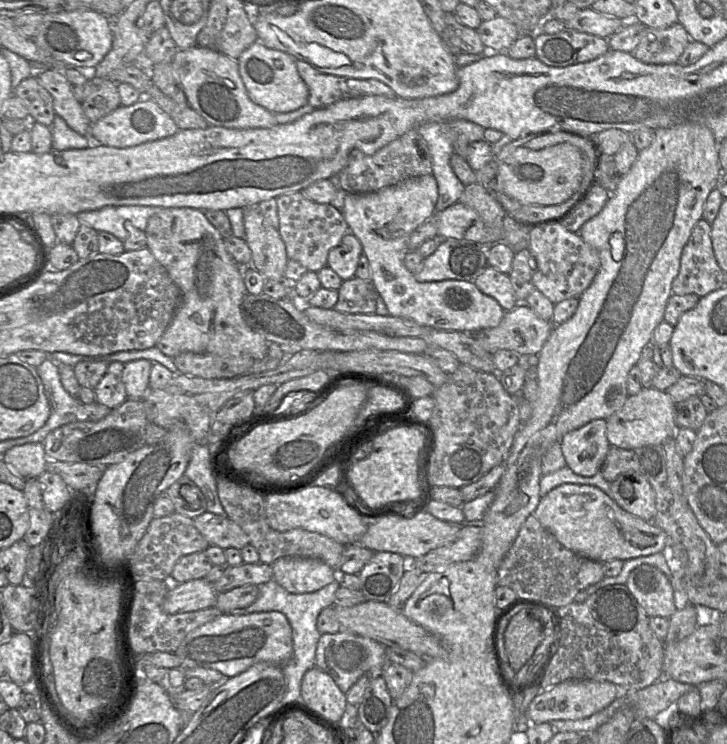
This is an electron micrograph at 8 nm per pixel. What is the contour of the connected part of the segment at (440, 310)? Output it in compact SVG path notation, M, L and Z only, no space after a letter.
M433 174L410 178L376 192L348 193L343 216L349 231L361 242L370 264L371 281L385 302L390 316L407 318L421 326L443 331L474 333L497 327L505 311L482 293L473 282L442 280L418 282L404 264L412 232L435 213L438 185Z

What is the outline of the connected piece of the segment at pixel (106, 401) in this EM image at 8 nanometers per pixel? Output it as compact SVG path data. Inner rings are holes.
M119 361L109 363L107 372L94 389L98 404L105 405L113 410L128 399L125 385L122 381L124 365Z

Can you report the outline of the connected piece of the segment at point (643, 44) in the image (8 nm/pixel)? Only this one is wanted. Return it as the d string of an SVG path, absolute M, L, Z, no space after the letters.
M679 22L662 29L646 27L631 54L646 64L674 64L678 62L690 40Z

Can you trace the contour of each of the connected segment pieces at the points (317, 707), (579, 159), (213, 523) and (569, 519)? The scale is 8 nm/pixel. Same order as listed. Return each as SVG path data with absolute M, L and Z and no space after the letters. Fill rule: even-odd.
M317 667L304 674L300 699L333 724L339 723L348 704L333 678Z
M561 143L542 150L517 147L499 162L498 191L523 204L557 205L568 200L580 187L583 177L583 157L580 149Z
M206 511L197 516L193 522L210 545L219 546L222 549L235 548L241 550L249 544L248 535L227 516Z
M565 483L541 497L533 515L567 549L597 562L628 560L662 552L669 544L668 535L653 522L636 517L621 507L599 488L592 485Z

